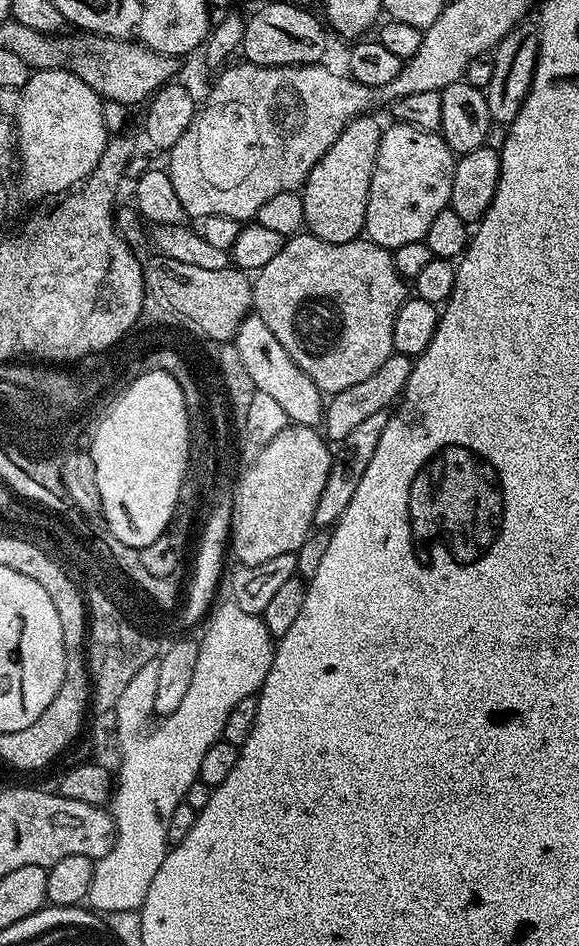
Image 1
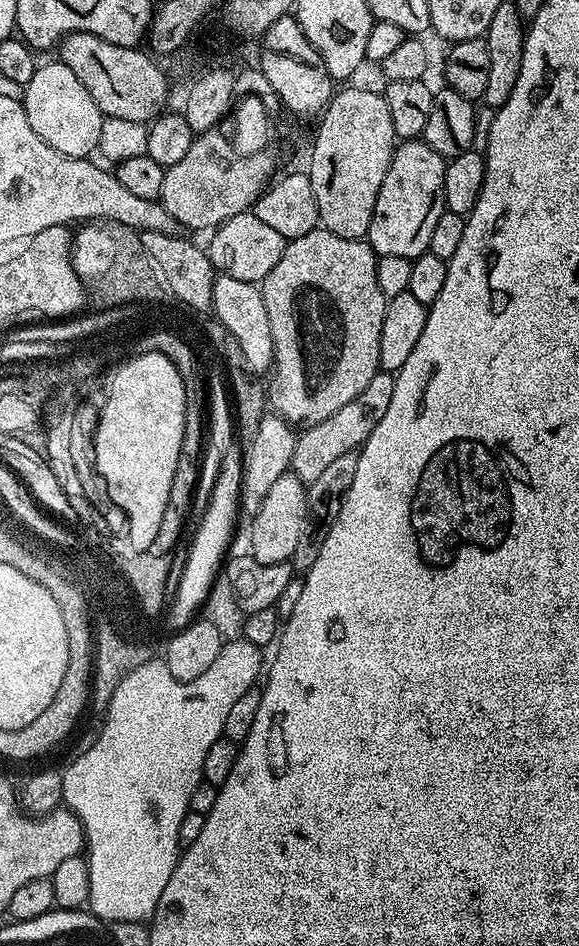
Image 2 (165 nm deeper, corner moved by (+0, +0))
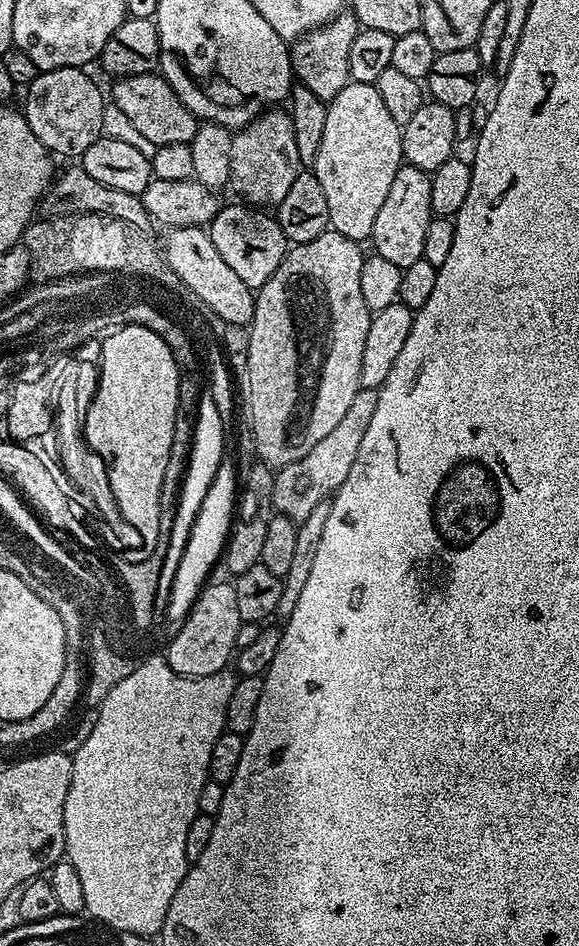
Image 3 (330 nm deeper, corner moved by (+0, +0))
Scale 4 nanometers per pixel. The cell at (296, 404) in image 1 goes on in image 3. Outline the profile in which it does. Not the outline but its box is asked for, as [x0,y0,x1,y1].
[162,227,256,325]

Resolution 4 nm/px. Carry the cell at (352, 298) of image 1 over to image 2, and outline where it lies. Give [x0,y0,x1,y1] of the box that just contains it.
[262,226,388,426]

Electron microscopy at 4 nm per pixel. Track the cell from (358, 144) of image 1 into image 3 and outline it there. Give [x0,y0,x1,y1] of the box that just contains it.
[314,83,404,242]

